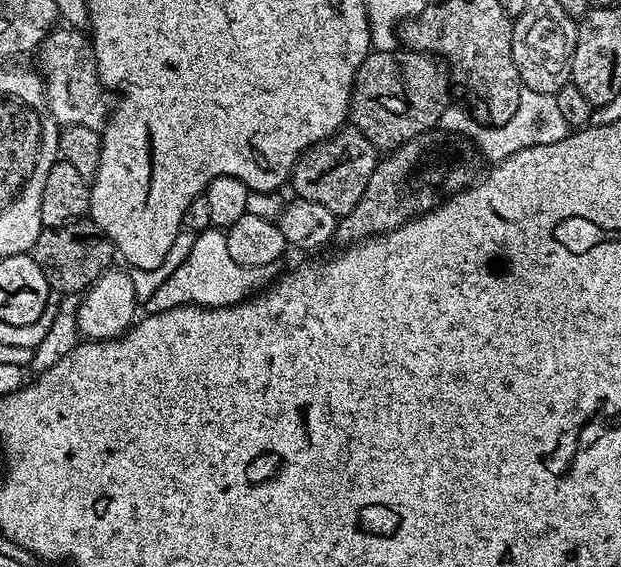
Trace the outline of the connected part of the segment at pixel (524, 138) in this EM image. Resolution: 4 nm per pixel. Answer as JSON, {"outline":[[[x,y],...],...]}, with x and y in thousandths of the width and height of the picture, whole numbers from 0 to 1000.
{"outline":[[[839,155],[834,190],[828,196],[826,208],[818,210],[812,219],[784,220],[779,215],[768,213],[749,187],[725,185],[712,199],[705,224],[713,228],[715,233],[752,242],[765,257],[768,268],[789,287],[820,279],[821,273],[831,272],[847,259],[899,252],[918,233],[918,222],[899,194],[894,169],[884,164],[853,160],[847,155]]]}

